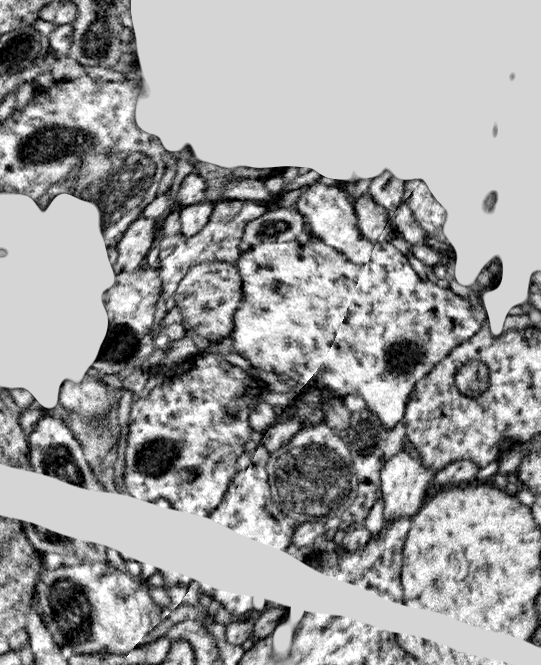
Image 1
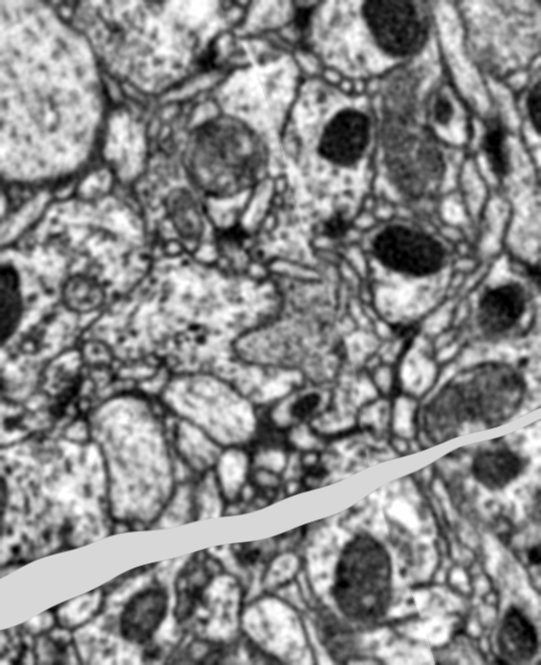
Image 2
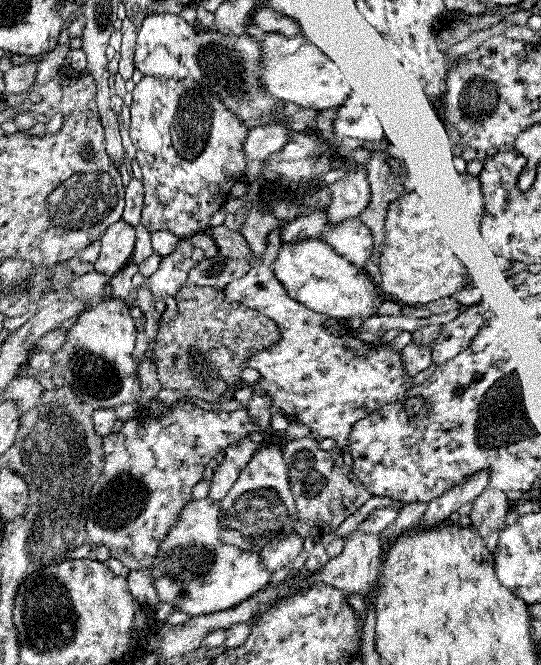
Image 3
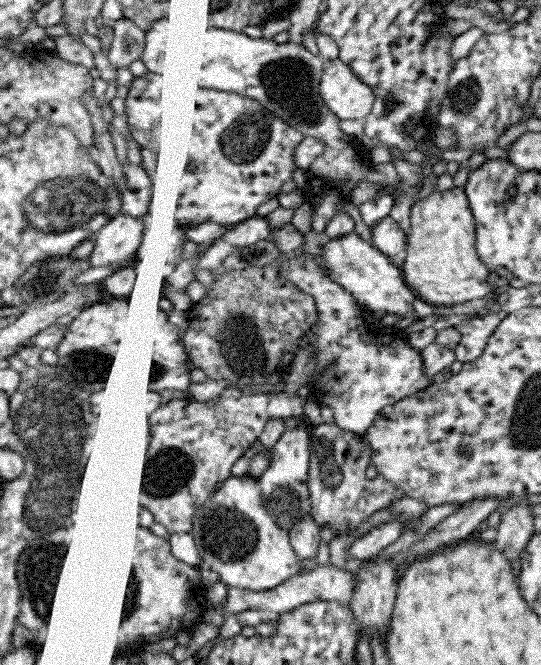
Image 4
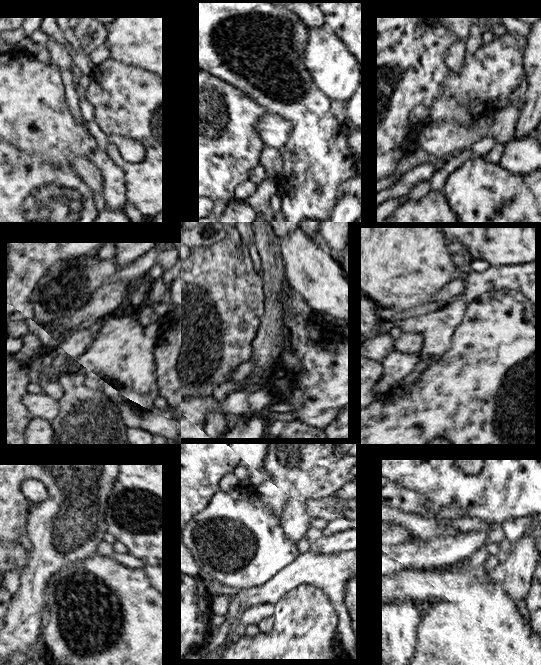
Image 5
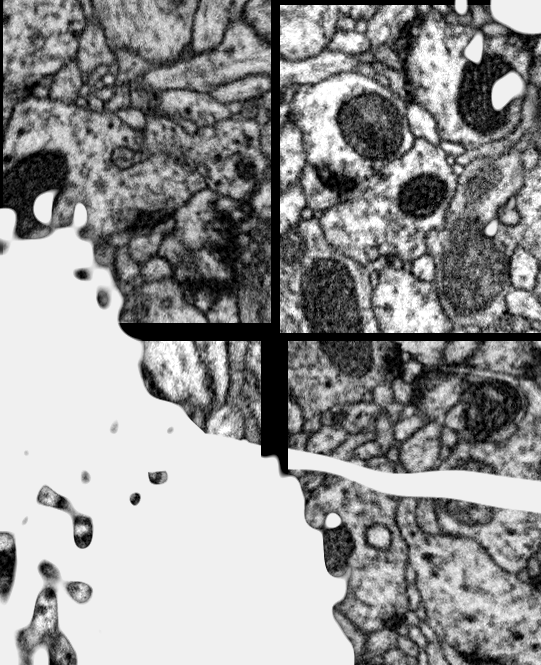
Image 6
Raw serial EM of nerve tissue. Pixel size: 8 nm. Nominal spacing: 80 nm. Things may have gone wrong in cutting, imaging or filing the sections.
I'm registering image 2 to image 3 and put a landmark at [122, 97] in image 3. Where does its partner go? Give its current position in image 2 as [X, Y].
[462, 547]

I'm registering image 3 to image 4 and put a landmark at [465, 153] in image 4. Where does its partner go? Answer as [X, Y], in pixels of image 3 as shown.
[476, 144]

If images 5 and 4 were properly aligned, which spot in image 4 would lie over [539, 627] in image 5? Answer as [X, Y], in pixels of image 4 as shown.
[529, 600]

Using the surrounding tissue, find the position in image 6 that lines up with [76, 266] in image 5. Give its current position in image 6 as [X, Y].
[479, 427]

